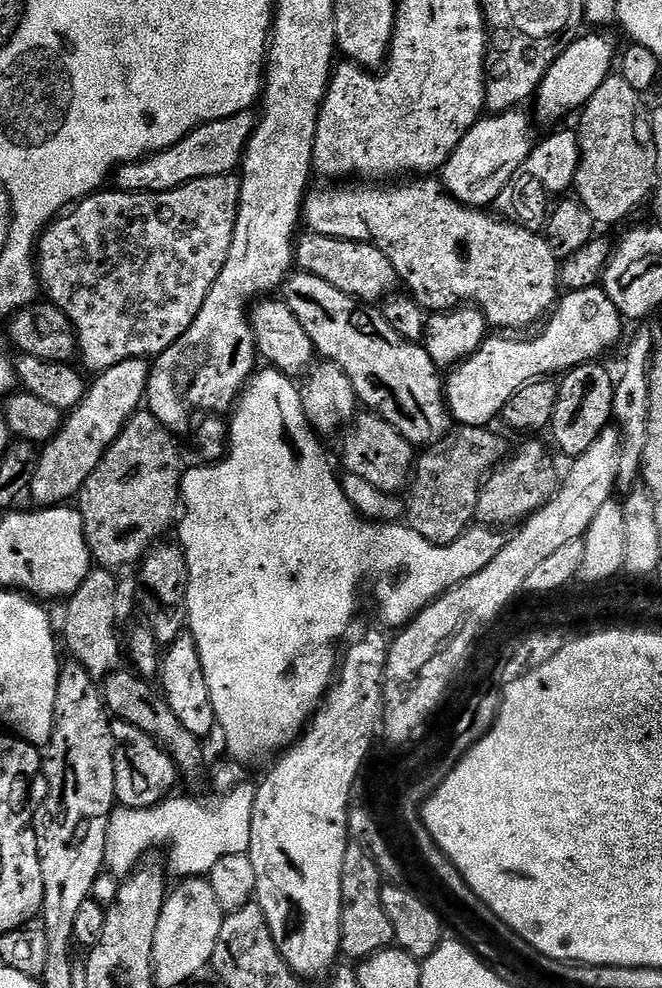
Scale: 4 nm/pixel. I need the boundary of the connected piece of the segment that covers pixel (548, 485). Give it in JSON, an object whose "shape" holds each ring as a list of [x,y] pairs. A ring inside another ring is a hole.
{"shape":[[[528,438],[516,453],[509,455],[485,479],[478,498],[476,516],[484,526],[519,525],[534,515],[544,504],[552,499],[558,487],[558,475],[548,452],[539,444],[539,439]],[[512,456],[512,457],[511,457]]]}

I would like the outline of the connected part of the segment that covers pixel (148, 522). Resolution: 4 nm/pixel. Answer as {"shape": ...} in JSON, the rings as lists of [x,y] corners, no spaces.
{"shape":[[[141,410],[133,414],[126,422],[124,429],[118,434],[114,443],[104,452],[104,456],[98,462],[98,466],[94,470],[94,474],[90,474],[90,478],[86,478],[84,488],[78,497],[78,511],[82,522],[84,523],[84,537],[88,543],[88,549],[92,552],[92,559],[99,567],[109,570],[117,570],[120,567],[139,565],[144,557],[165,539],[164,536],[168,531],[173,531],[174,525],[178,520],[178,509],[181,507],[180,499],[180,482],[182,479],[182,467],[180,468],[180,452],[176,449],[176,444],[172,441],[173,436],[169,429],[162,427],[158,422],[158,418],[154,418],[152,413],[147,410]]]}

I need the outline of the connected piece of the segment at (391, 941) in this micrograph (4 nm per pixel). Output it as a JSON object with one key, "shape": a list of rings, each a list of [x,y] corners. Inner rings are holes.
{"shape":[[[349,843],[342,862],[342,938],[340,951],[345,957],[363,962],[375,952],[396,944],[394,926],[382,906],[382,890],[386,880],[381,876],[375,859],[360,843]]]}

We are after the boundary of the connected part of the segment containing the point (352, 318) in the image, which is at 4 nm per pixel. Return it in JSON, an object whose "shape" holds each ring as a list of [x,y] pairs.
{"shape":[[[299,270],[284,281],[282,299],[294,310],[294,318],[302,322],[306,334],[310,334],[317,353],[338,365],[350,378],[356,399],[365,409],[390,422],[414,446],[435,446],[449,435],[446,384],[435,362],[426,354],[423,343],[402,338],[386,322],[379,307],[348,296],[330,286],[330,282]]]}

